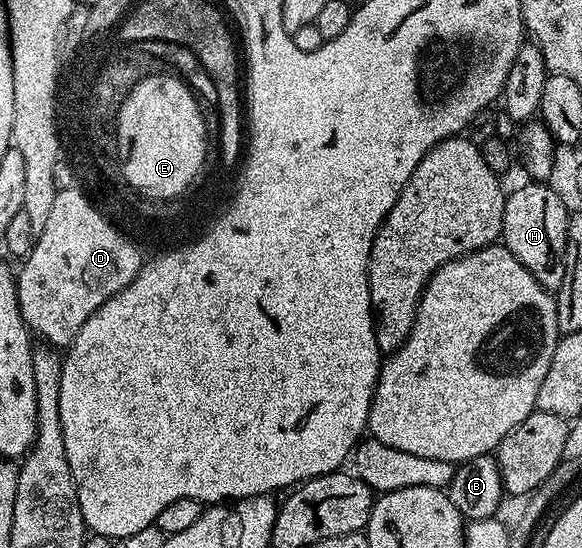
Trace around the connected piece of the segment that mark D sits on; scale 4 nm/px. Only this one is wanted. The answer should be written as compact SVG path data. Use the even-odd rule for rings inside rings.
M60 189L49 211L49 220L35 239L35 247L22 259L23 267L17 270L24 326L32 335L40 334L48 347L70 346L85 320L105 300L124 290L143 267L144 255L139 255L134 245L82 189Z

